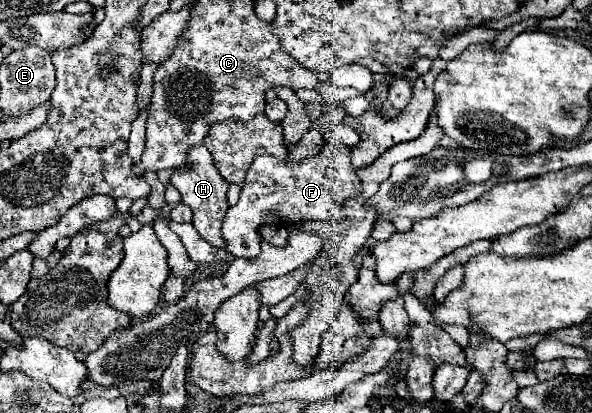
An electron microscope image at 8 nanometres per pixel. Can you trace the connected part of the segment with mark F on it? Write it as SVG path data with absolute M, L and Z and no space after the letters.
M322 142L318 148L316 156L304 158L298 164L290 164L290 160L278 160L274 156L258 156L254 158L252 166L246 172L246 180L242 186L240 202L236 206L230 206L224 224L222 224L222 236L226 240L226 250L232 256L242 256L242 258L252 258L260 253L261 238L258 228L262 224L274 224L274 226L292 226L296 222L306 222L306 220L334 220L340 222L344 220L344 202L350 198L360 196L360 178L356 174L358 170L352 166L352 146L346 144L332 144L332 142Z

